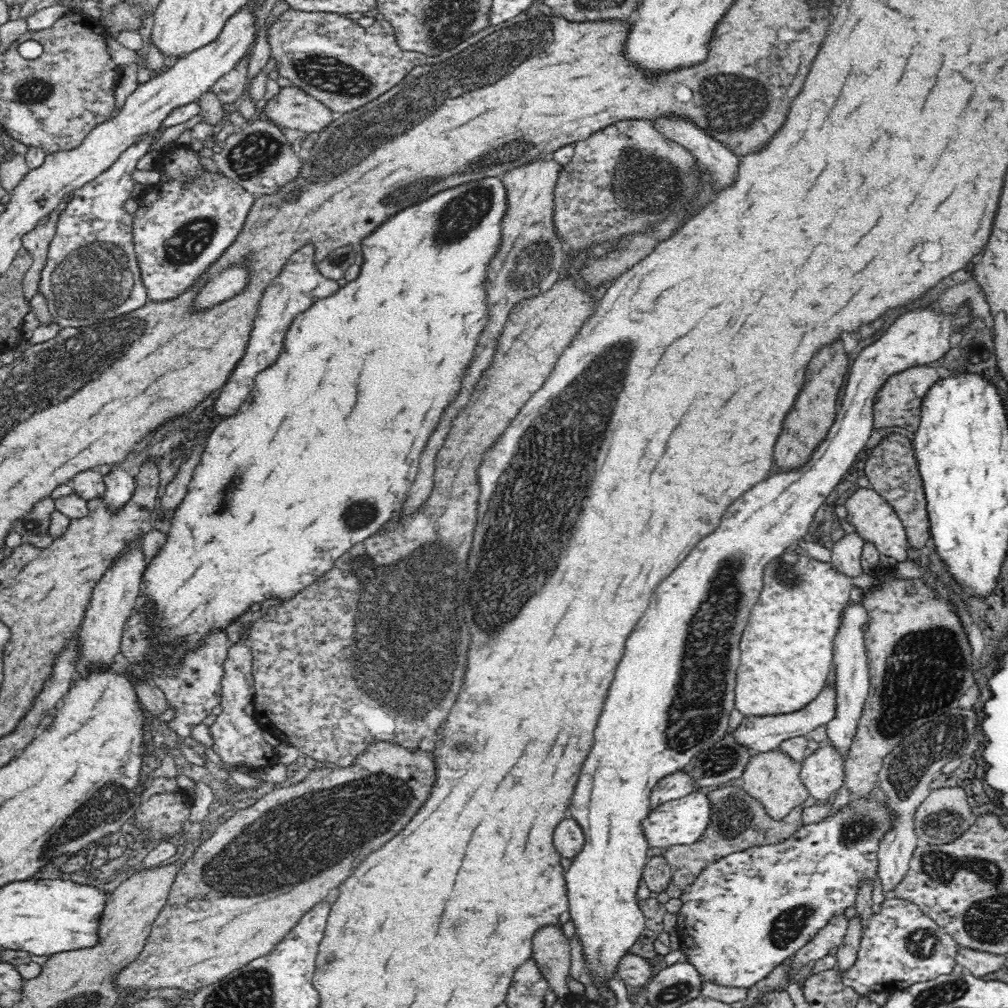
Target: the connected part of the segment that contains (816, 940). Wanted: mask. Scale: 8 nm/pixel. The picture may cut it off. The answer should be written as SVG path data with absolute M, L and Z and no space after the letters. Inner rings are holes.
M843 912L834 914L826 926L822 926L816 936L808 940L808 942L798 949L793 956L791 976L792 980L796 980L803 974L813 962L824 958L830 954L830 950L834 946L842 944L844 936L848 928L848 918Z

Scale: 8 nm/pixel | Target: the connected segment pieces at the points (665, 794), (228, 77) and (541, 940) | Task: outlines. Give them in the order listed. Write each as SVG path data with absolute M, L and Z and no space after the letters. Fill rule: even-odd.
M680 770L666 776L654 786L650 795L651 810L655 810L660 804L669 800L676 800L694 793L694 780L686 771Z
M244 56L230 72L226 72L214 82L211 89L216 93L217 99L222 104L232 104L236 98L243 94L244 83L246 82L250 58Z
M546 924L538 928L533 938L533 959L560 1000L566 999L571 991L566 985L570 970L570 938L562 931L562 924Z

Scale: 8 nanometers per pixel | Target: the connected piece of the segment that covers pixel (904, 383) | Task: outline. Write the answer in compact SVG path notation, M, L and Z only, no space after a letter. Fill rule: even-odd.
M927 365L908 368L885 380L882 388L877 392L873 406L873 425L876 428L902 426L909 428L910 432L916 432L921 420L922 396L928 392L936 380L940 380L938 372Z

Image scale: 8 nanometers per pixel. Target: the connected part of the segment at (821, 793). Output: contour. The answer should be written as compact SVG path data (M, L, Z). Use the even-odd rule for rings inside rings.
M825 743L802 763L800 777L809 796L818 803L832 803L845 780L845 756Z

